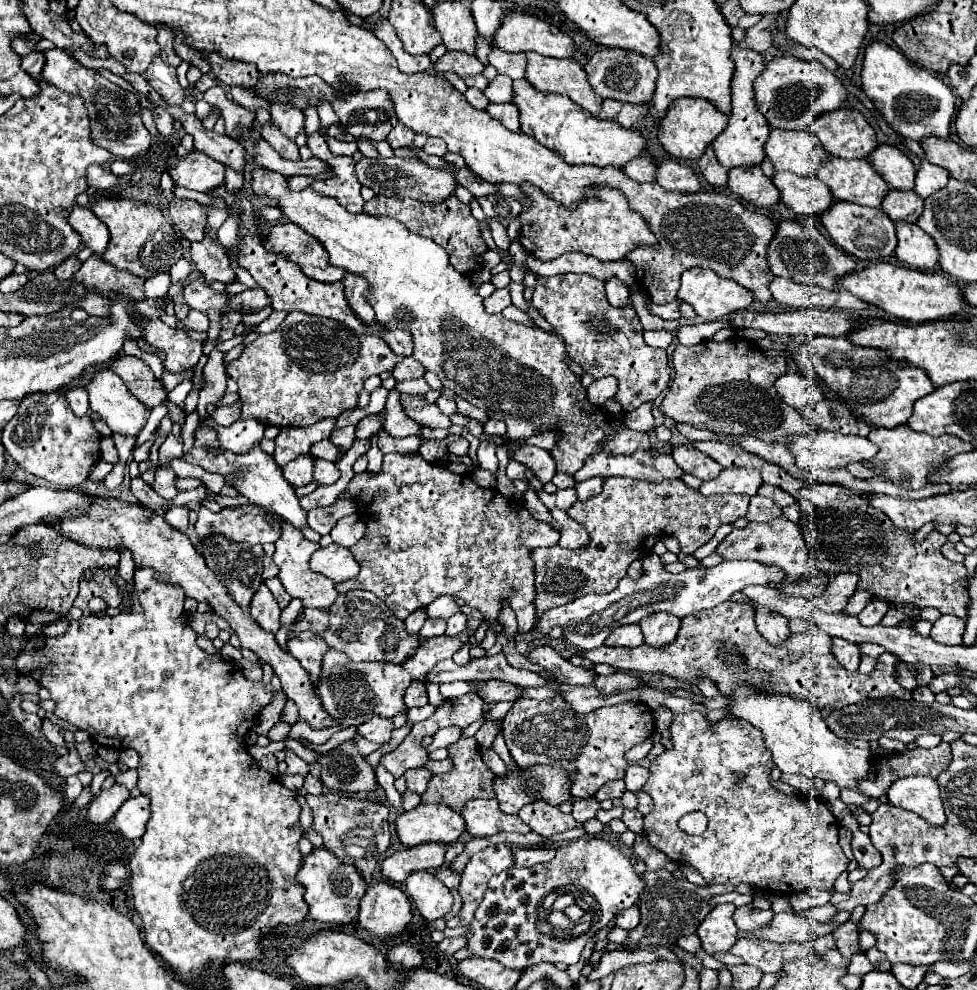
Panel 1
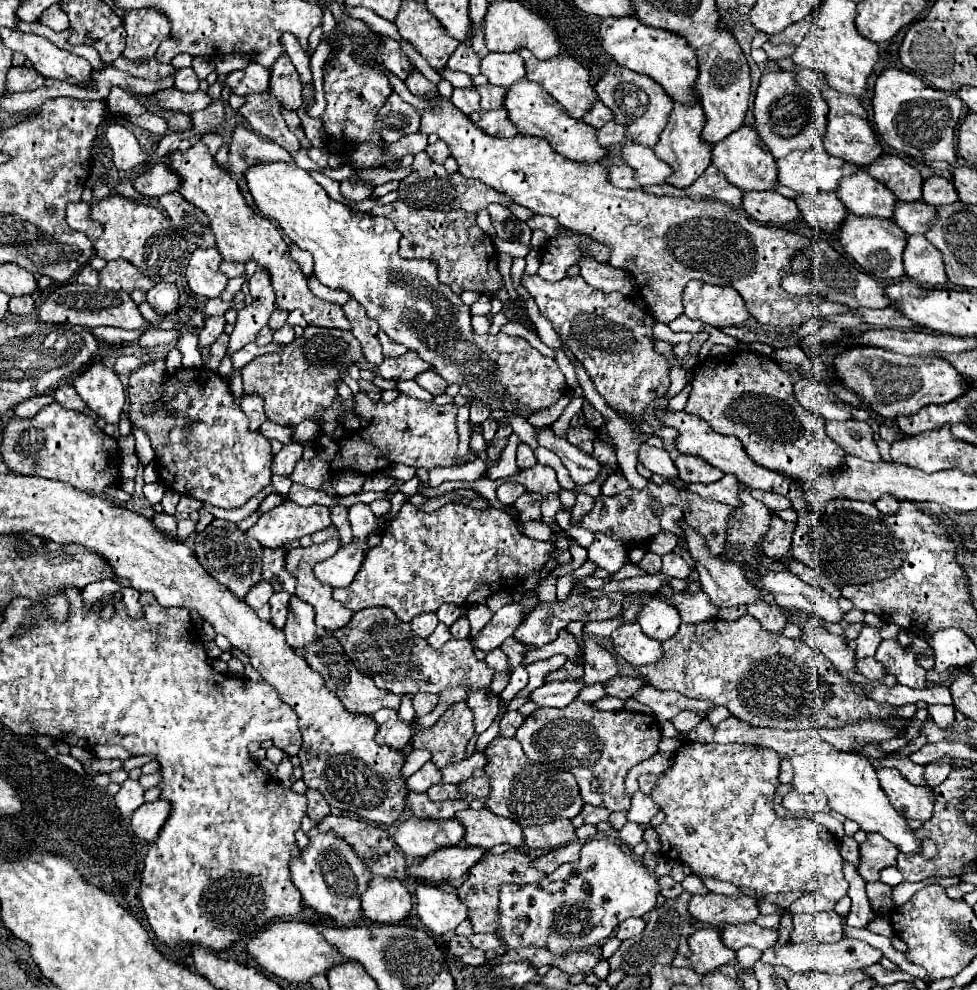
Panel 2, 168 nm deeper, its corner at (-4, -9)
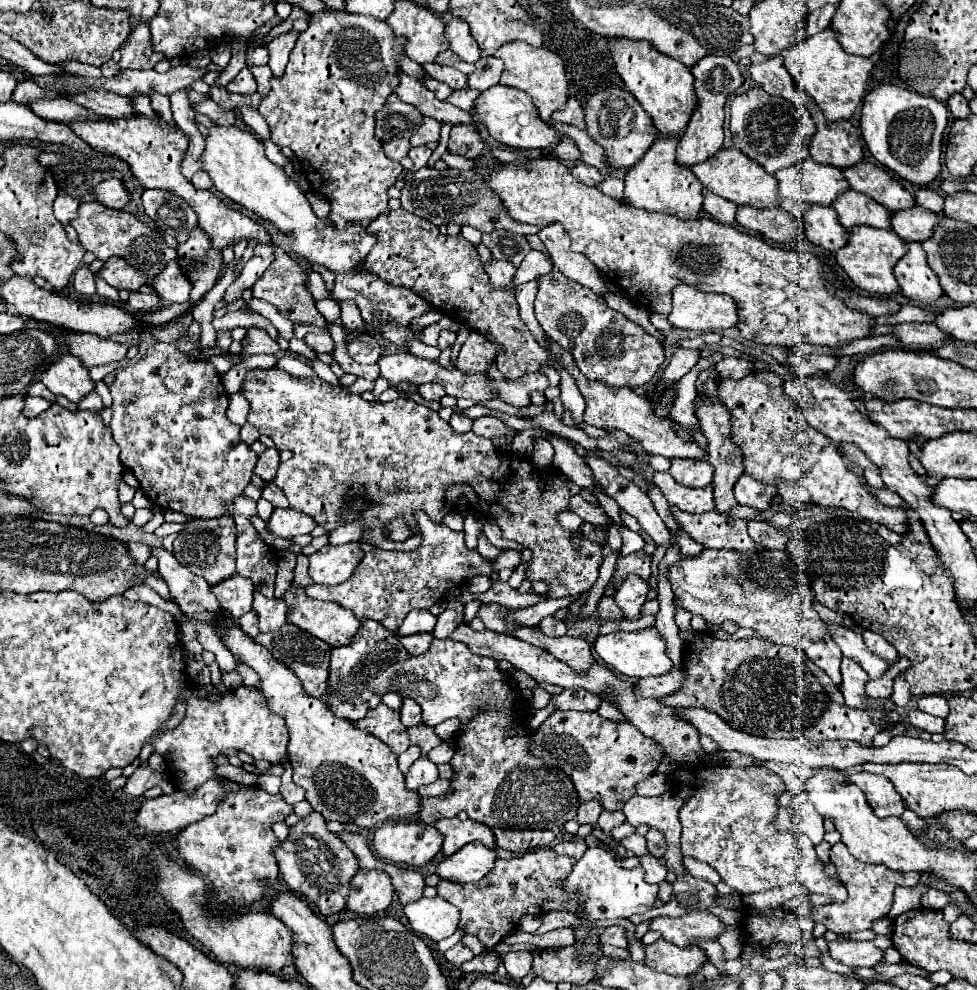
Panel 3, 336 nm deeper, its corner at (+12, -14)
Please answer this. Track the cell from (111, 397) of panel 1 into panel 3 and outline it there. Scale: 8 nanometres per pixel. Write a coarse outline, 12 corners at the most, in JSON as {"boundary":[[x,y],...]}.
{"boundary":[[62,355],[42,383],[54,395],[80,403],[96,391],[88,369]]}

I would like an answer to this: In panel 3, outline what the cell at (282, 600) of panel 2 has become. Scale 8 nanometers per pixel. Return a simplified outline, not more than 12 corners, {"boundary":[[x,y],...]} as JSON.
{"boundary":[[256,611],[242,615],[242,631],[250,637],[260,633]]}

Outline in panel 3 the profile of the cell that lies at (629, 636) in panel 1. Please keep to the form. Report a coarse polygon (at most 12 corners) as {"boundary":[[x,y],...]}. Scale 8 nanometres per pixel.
{"boundary":[[654,627],[600,635],[598,657],[630,677],[664,675],[672,661]]}

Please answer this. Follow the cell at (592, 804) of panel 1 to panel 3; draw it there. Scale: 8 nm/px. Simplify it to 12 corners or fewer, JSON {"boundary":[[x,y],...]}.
{"boundary":[[588,801],[578,807],[578,823],[596,825],[602,805]]}

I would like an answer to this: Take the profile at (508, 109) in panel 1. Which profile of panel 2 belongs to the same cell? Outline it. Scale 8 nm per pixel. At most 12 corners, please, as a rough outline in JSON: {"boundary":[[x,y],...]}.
{"boundary":[[504,108],[472,112],[486,134],[512,138],[518,134]]}

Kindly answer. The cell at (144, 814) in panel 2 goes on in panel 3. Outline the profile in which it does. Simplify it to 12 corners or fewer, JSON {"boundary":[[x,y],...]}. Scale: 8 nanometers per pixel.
{"boundary":[[210,779],[140,805],[134,827],[172,833],[212,815],[238,783]]}

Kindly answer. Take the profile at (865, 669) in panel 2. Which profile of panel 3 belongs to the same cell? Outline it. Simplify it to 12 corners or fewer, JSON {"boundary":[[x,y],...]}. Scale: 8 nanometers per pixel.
{"boundary":[[900,657],[880,679],[870,679],[866,695],[890,697],[892,681],[912,663]]}

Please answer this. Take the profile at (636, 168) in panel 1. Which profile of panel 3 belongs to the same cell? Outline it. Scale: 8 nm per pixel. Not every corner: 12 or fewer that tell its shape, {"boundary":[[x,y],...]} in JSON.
{"boundary":[[578,163],[572,169],[578,181],[594,187],[604,181],[596,167]]}

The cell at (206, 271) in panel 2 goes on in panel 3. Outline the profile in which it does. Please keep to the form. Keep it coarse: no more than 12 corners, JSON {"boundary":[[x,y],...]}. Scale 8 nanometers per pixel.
{"boundary":[[178,261],[150,281],[170,303],[190,301],[192,281]]}

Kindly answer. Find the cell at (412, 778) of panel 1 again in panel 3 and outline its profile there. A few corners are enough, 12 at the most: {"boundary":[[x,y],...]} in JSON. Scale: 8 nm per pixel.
{"boundary":[[420,757],[406,773],[406,787],[416,791],[438,779],[438,767]]}

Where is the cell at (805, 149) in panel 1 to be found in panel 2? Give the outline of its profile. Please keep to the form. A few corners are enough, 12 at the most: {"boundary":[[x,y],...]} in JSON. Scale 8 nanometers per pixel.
{"boundary":[[824,148],[778,162],[778,182],[796,192],[834,192],[860,168]]}

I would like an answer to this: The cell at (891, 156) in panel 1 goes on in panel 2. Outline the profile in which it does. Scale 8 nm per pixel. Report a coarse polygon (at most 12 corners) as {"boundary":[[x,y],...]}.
{"boundary":[[882,154],[866,166],[902,202],[922,198],[920,172],[900,156]]}

